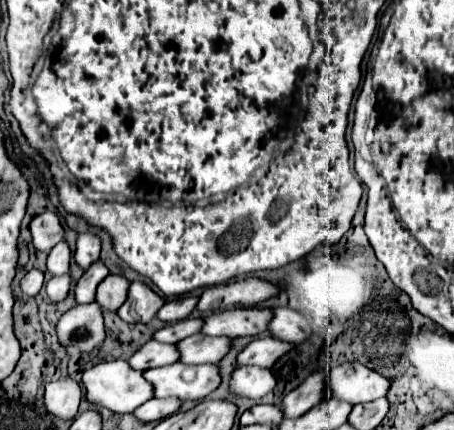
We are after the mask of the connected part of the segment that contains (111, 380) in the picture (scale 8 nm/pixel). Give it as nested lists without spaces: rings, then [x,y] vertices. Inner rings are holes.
[[[124,359],[98,363],[92,369],[86,369],[82,375],[82,385],[86,387],[90,403],[100,403],[114,413],[132,413],[136,407],[154,397],[154,387],[144,379],[144,371],[132,369]]]

